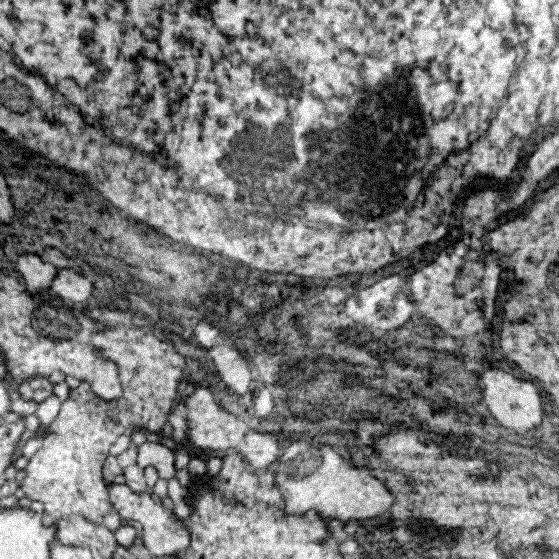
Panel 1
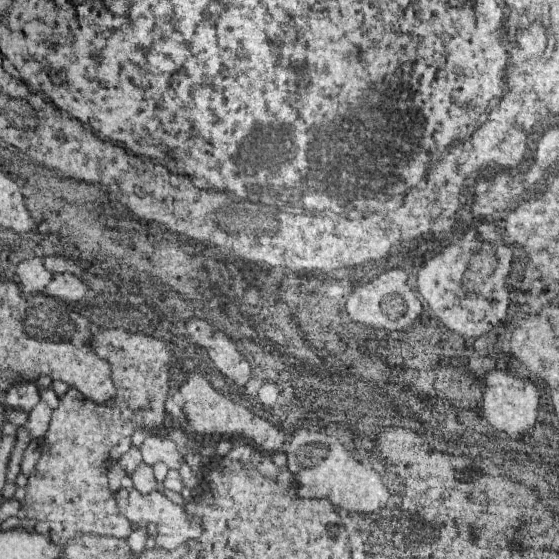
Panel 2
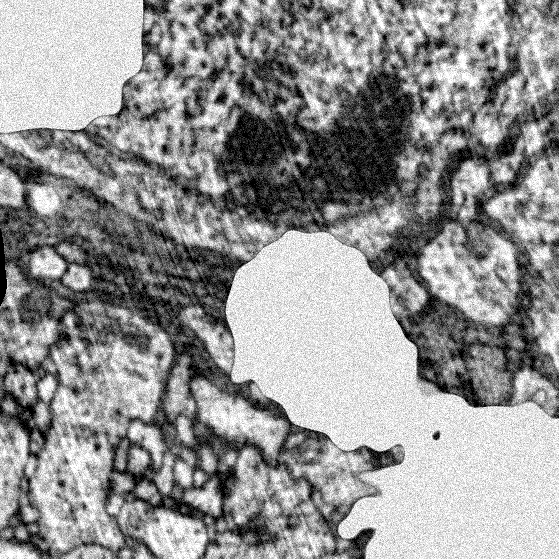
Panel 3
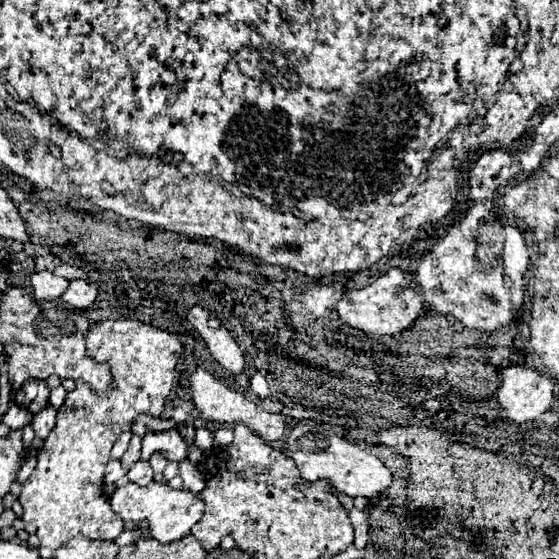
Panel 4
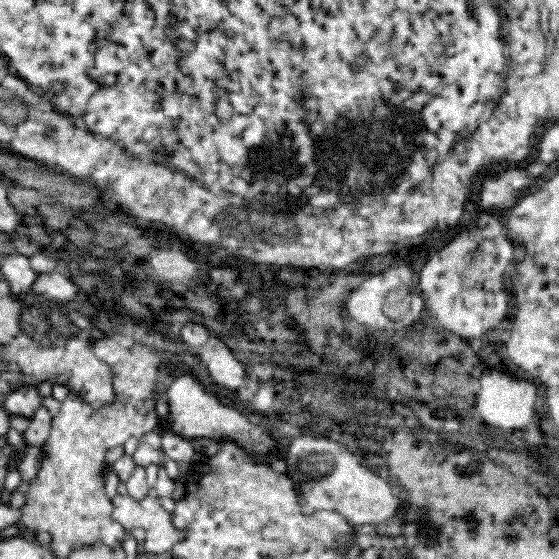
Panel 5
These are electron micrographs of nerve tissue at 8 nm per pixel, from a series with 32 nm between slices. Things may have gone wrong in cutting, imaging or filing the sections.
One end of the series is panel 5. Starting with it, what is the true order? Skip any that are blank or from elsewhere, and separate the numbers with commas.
5, 2, 1, 4, 3

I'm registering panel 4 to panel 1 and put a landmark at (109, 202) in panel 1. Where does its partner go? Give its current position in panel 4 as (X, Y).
(119, 215)

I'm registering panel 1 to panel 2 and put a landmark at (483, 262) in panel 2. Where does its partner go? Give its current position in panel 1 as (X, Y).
(471, 274)

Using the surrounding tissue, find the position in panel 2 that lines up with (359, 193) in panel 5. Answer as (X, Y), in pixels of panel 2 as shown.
(351, 194)

